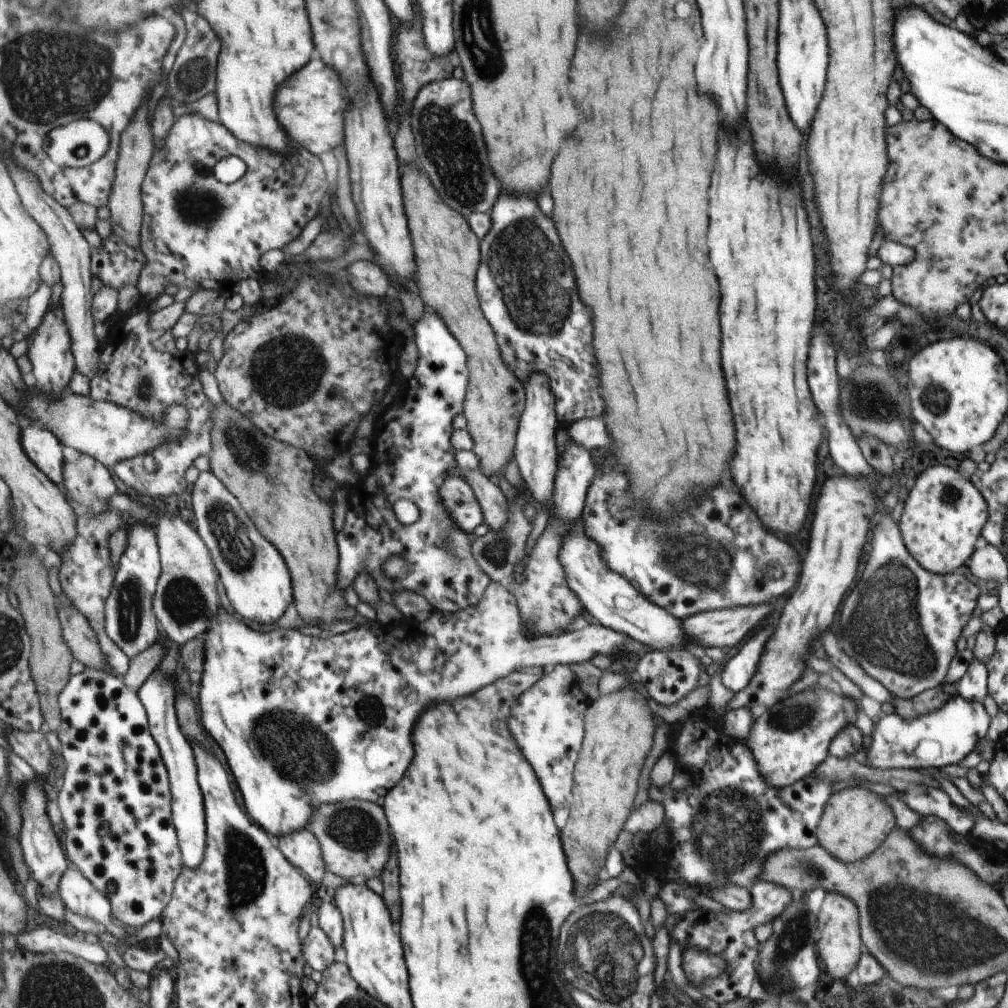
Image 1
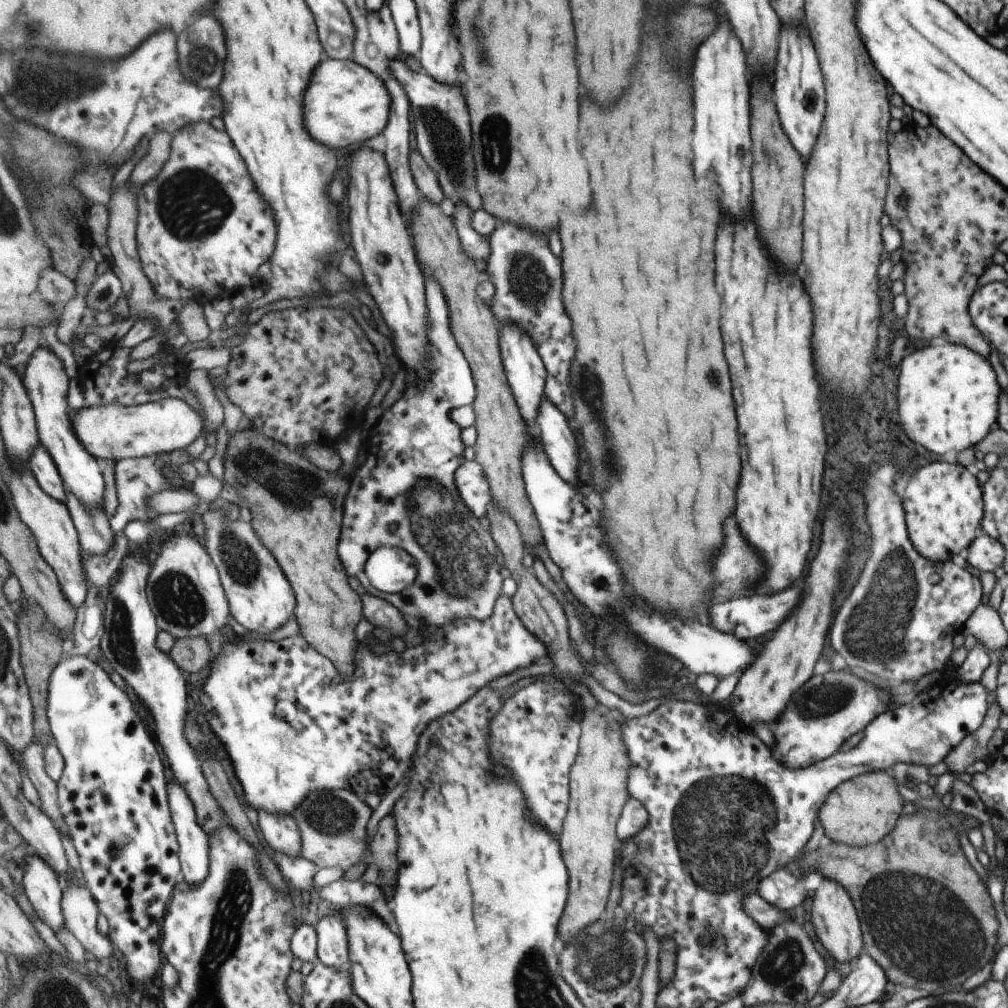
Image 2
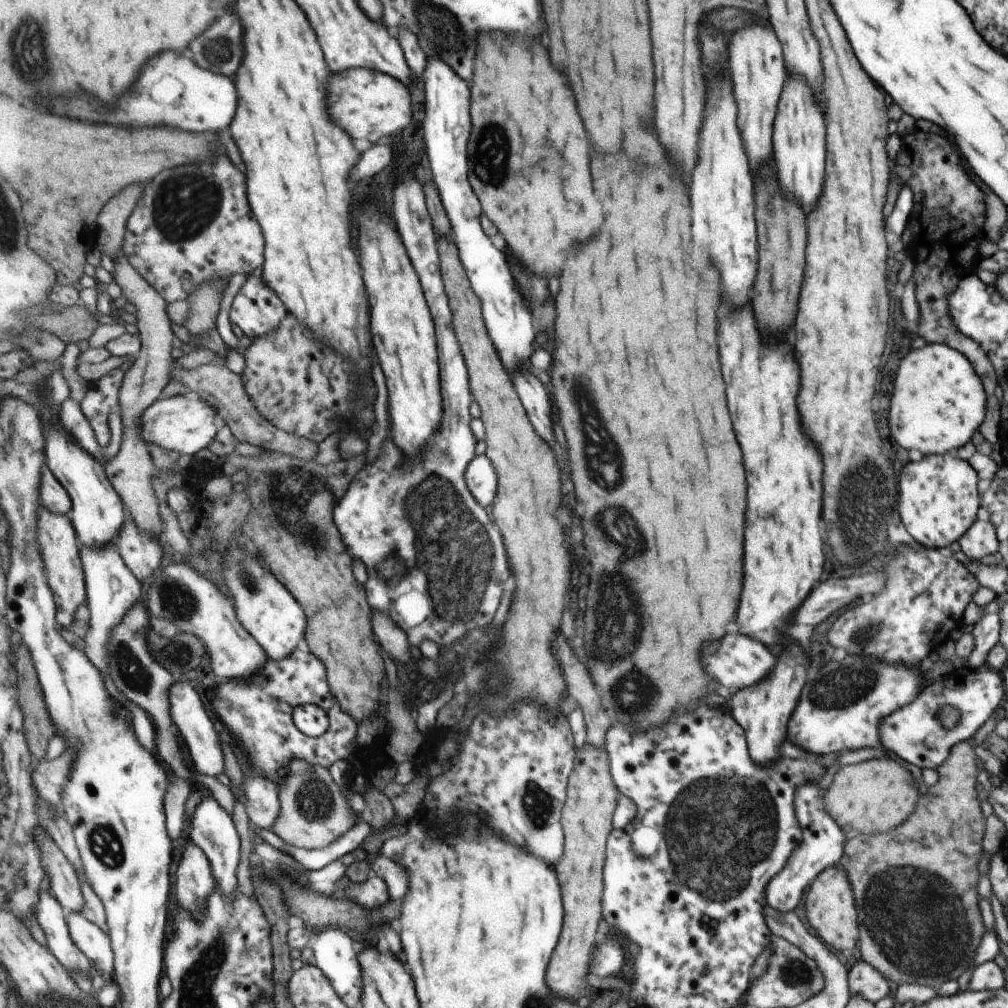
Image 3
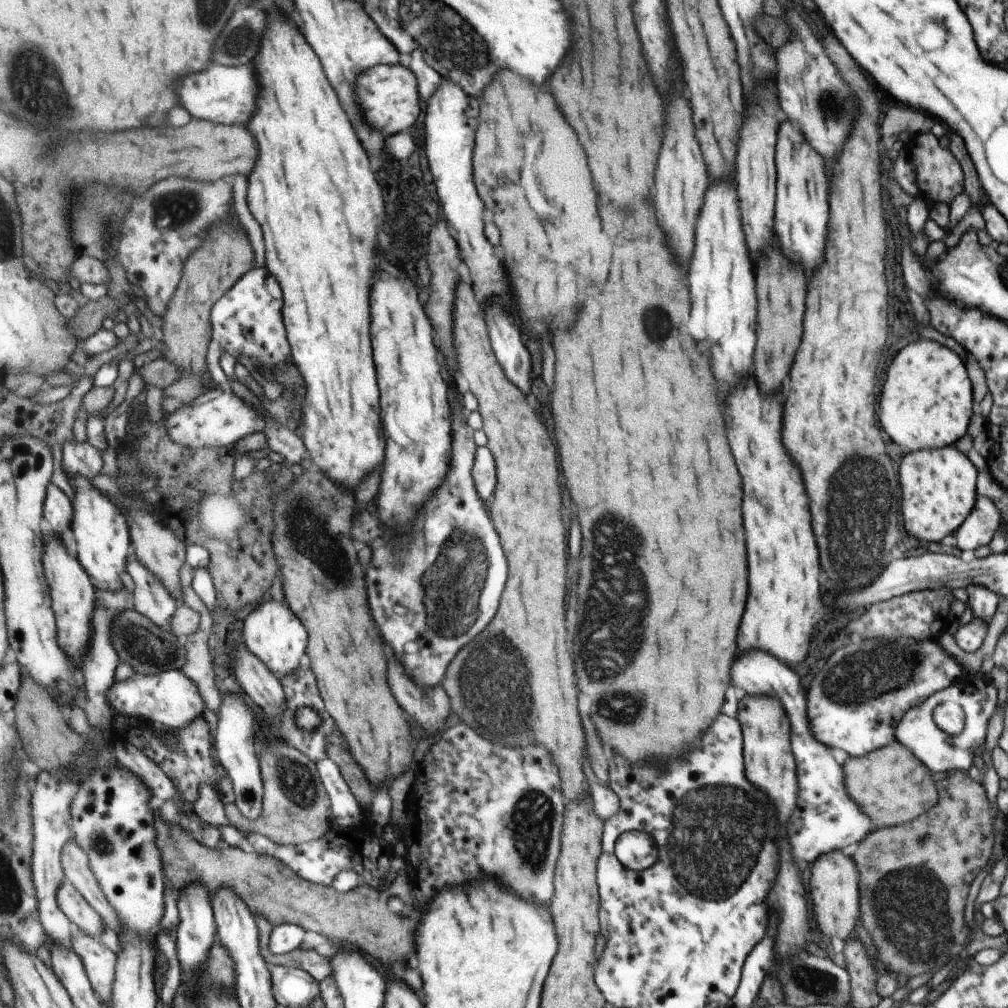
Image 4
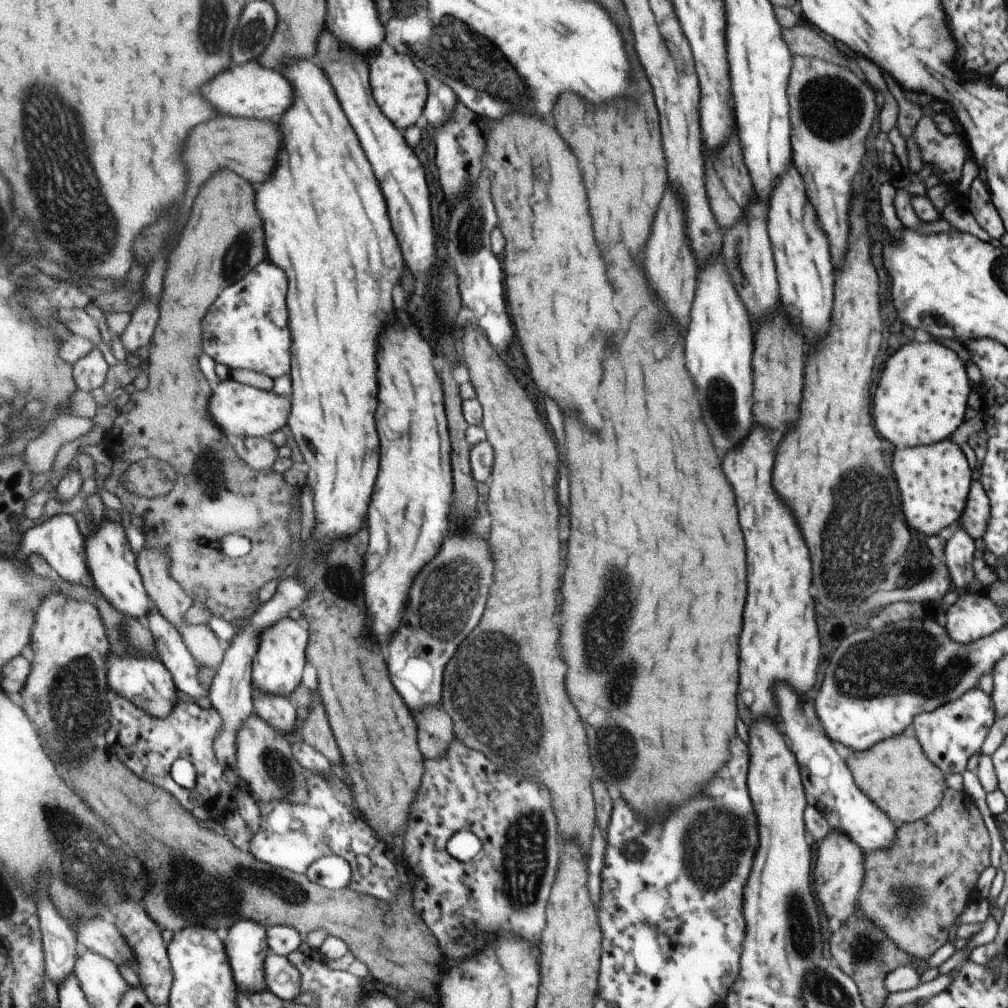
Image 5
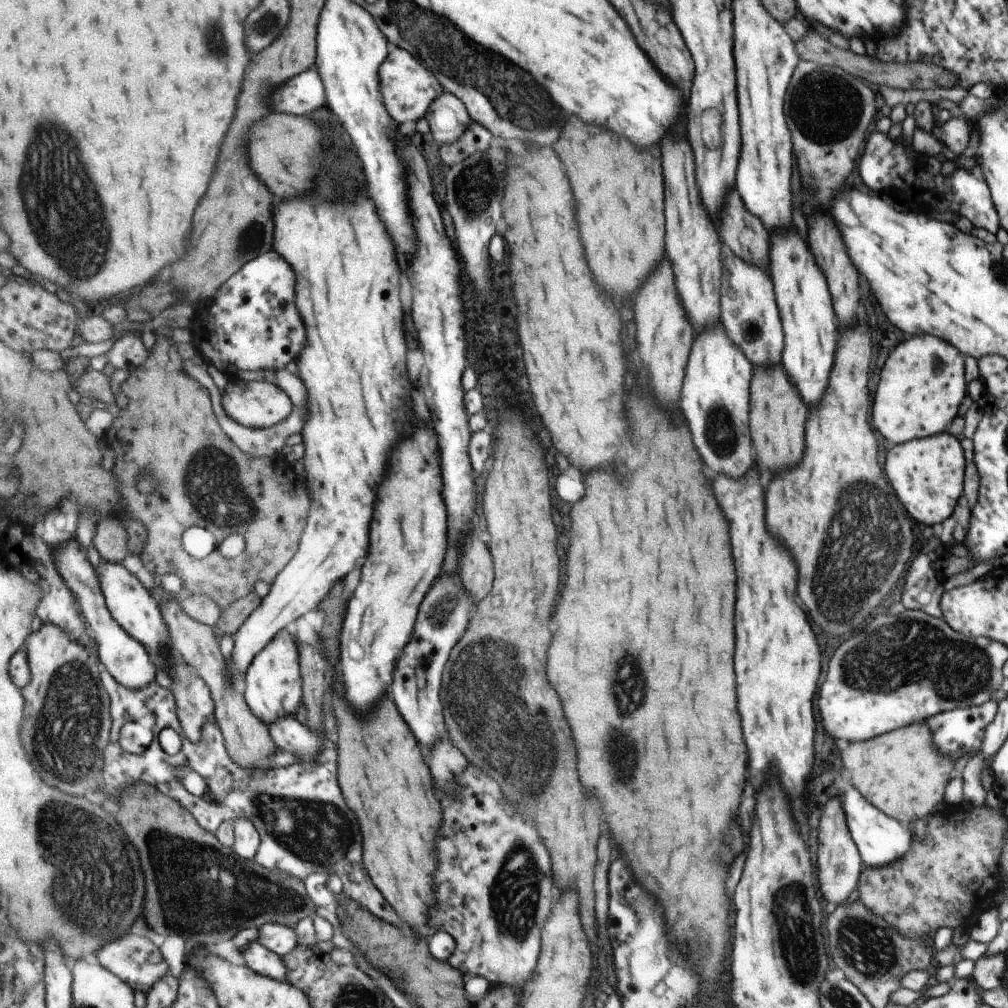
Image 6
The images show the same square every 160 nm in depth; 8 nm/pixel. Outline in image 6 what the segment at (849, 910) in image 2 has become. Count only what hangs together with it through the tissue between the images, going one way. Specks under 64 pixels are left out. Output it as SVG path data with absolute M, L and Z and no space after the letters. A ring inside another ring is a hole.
M831 794L829 800L820 808L819 828L817 828L817 852L815 852L815 868L819 872L819 892L827 902L841 904L847 900L847 896L855 890L857 878L859 878L859 858L858 848L851 840L849 829L846 825L845 813L842 809L839 796Z

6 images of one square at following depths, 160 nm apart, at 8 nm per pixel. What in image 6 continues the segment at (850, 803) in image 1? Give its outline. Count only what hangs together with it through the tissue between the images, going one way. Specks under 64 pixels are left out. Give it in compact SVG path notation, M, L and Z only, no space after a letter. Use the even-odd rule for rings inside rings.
M917 722L908 726L881 734L866 741L853 741L841 752L841 764L849 772L850 783L866 797L872 805L875 805L886 816L904 824L915 822L931 815L935 808L943 802L945 786L957 775L953 760L939 754L939 750L933 744L931 728L925 722Z

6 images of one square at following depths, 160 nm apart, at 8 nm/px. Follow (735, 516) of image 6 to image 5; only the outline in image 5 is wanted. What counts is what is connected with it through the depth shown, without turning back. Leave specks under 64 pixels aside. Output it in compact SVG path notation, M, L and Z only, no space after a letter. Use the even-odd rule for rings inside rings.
M755 424L743 444L731 448L723 456L727 460L727 476L735 484L735 496L739 496L739 524L743 524L743 536L747 536L747 612L743 612L743 636L739 636L739 718L751 724L755 718L771 714L775 710L771 684L785 680L799 694L805 694L815 682L815 670L819 664L819 636L815 626L815 606L807 588L811 586L809 550L801 538L791 510L779 500L771 488L773 446L769 430Z

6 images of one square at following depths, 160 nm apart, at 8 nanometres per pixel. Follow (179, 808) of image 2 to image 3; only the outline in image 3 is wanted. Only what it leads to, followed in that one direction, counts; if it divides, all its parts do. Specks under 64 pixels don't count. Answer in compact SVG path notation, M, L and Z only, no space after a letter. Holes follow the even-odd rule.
M189 835L176 870L176 898L178 906L194 915L201 914L210 894L216 887L214 868L208 854Z

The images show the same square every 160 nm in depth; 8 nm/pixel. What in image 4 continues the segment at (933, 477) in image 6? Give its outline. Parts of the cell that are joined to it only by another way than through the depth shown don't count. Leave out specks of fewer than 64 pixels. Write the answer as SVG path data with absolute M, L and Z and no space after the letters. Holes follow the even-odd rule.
M955 445L947 448L921 449L906 452L899 464L899 484L903 484L903 504L901 504L901 516L903 516L903 528L907 534L911 534L915 540L913 543L938 542L947 536L954 534L959 526L966 520L966 516L974 508L975 504L975 467L961 452L955 450Z

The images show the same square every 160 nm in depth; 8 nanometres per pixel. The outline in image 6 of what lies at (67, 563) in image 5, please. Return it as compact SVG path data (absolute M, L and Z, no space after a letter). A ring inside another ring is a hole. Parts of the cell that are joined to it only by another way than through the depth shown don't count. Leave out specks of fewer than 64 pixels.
M73 540L65 546L65 550L55 552L53 556L58 572L79 600L84 619L90 628L91 635L97 641L97 646L99 646L97 652L99 652L100 663L107 668L107 671L119 684L127 686L127 688L137 690L137 688L149 686L151 682L156 682L157 664L155 664L155 660L151 658L151 654L147 652L143 643L130 636L111 615L98 578L98 572L91 564L83 546L79 544L78 540Z

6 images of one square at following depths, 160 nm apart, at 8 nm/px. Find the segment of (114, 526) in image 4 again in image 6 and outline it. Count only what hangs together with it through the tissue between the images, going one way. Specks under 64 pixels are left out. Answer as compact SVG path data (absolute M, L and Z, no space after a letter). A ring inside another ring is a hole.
M105 561L99 566L97 572L111 615L130 636L139 640L147 648L147 652L151 654L151 658L157 664L157 678L155 680L159 686L172 689L173 678L169 674L171 674L171 654L174 652L171 650L171 632L169 632L169 626L167 626L165 618L163 618L161 604L141 584L141 580L135 574L131 574L123 564L113 564L113 562Z

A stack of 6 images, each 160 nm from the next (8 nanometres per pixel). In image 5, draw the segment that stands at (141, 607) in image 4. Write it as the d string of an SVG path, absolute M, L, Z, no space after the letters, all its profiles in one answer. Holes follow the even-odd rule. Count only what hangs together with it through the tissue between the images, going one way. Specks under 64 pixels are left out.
M154 605L148 612L146 623L156 636L158 656L161 662L173 673L178 689L195 699L201 698L201 696L206 696L209 699L210 692L199 678L201 664L185 644L182 632Z

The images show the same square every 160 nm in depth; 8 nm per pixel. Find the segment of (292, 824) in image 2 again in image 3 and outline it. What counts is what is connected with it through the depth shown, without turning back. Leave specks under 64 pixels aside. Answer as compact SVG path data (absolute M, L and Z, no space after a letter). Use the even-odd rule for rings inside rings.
M249 766L245 779L246 808L250 822L259 829L273 829L282 812L282 802L278 793L279 784L261 776Z

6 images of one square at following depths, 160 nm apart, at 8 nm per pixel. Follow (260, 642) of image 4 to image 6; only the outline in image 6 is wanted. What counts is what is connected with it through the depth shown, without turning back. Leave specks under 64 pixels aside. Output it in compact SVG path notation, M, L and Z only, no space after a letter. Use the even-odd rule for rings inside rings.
M293 628L279 632L279 636L255 656L247 670L244 696L251 712L269 727L281 718L295 718L304 698L299 658L299 642Z

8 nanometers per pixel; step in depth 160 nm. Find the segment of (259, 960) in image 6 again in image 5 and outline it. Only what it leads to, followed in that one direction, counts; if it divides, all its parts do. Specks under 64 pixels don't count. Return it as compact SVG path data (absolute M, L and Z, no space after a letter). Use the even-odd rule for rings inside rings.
M273 951L265 961L266 983L279 998L292 1001L302 994L302 972L283 955Z

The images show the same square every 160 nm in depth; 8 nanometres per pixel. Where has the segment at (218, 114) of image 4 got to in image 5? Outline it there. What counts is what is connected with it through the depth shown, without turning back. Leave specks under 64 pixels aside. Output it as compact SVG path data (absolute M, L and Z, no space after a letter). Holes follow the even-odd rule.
M247 62L241 66L233 66L221 76L215 76L215 80L209 82L209 86L203 86L203 96L209 98L209 104L217 112L225 112L231 116L241 116L250 119L275 120L279 122L281 114L285 114L293 104L293 88L285 75L275 69L267 68L259 62Z

